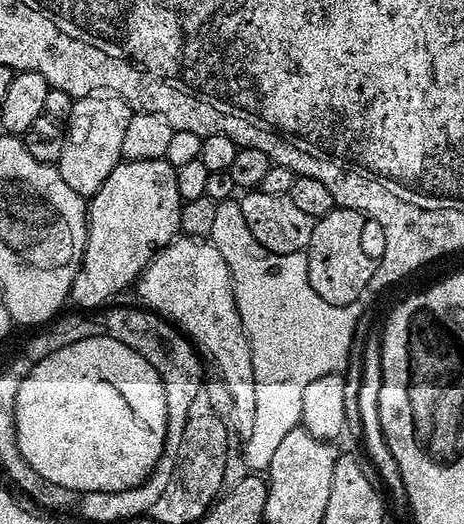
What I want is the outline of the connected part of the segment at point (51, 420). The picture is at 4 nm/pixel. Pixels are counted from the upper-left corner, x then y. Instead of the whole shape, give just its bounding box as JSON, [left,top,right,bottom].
[16,334,169,495]

